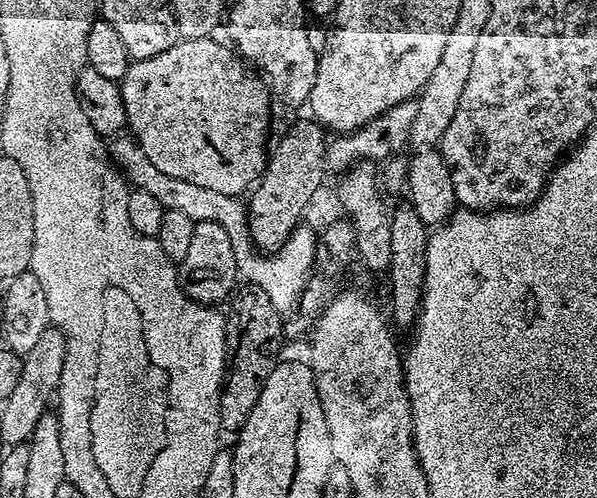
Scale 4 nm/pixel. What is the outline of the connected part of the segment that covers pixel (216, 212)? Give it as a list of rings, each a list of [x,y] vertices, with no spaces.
[[[117,136],[108,143],[108,153],[111,155],[118,170],[122,171],[128,185],[135,190],[148,192],[163,204],[165,210],[184,212],[194,220],[204,220],[219,224],[227,236],[231,236],[231,248],[235,248],[235,264],[238,275],[245,278],[250,287],[267,292],[271,296],[271,304],[275,304],[282,311],[296,311],[304,292],[305,286],[310,285],[313,270],[313,257],[319,254],[319,238],[302,224],[294,230],[292,236],[283,244],[283,248],[269,253],[262,252],[253,244],[249,232],[249,211],[246,203],[240,197],[231,194],[211,192],[211,188],[199,188],[199,184],[191,184],[188,180],[175,180],[175,176],[167,176],[167,172],[159,172],[151,160],[143,153],[136,141],[129,136]]]

